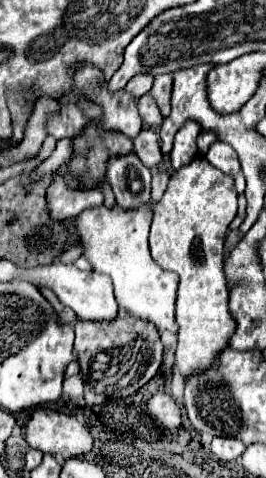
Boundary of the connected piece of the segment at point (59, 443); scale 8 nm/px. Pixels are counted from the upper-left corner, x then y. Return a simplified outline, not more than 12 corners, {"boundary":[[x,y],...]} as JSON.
{"boundary":[[36,409],[26,441],[62,459],[94,447],[88,425],[72,415]]}

